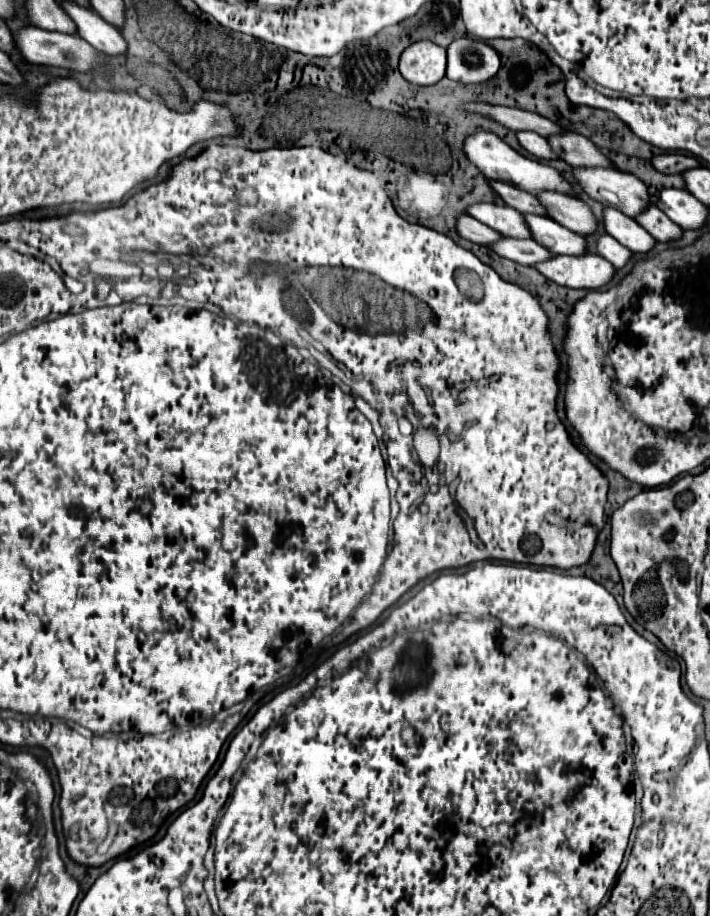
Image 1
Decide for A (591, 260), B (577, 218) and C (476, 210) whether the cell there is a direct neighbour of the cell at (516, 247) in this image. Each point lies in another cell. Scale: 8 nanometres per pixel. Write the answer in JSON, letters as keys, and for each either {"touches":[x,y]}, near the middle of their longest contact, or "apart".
{"A":{"touches":[542,261]},"B":"apart","C":{"touches":[515,237]}}

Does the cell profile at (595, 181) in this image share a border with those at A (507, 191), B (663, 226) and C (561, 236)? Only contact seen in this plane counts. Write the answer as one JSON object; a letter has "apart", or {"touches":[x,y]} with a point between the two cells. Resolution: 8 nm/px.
{"A":"apart","B":{"touches":[641,211]},"C":"apart"}

